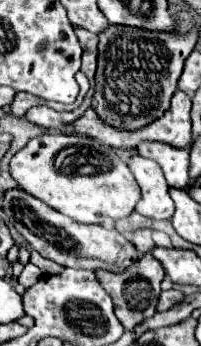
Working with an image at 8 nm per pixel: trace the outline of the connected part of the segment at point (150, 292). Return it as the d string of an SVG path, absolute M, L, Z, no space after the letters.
M145 254L143 258L139 258L133 266L129 266L121 274L111 274L105 270L97 272L97 280L107 290L107 294L113 298L115 316L119 318L119 322L125 324L125 330L133 330L137 324L141 324L143 320L147 320L155 314L157 298L161 292L159 284L163 280L163 276L165 276L165 272L163 272L159 260L155 260L151 254Z

